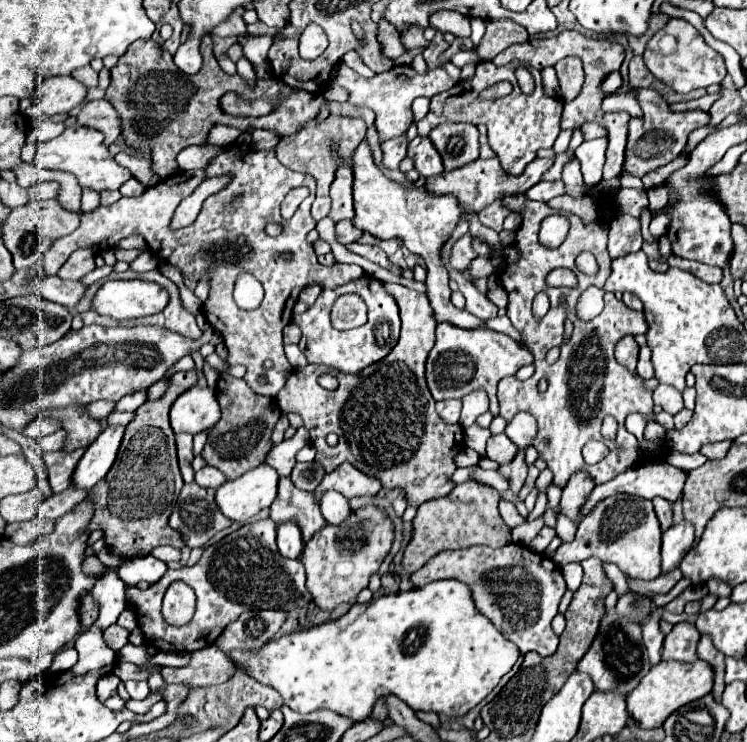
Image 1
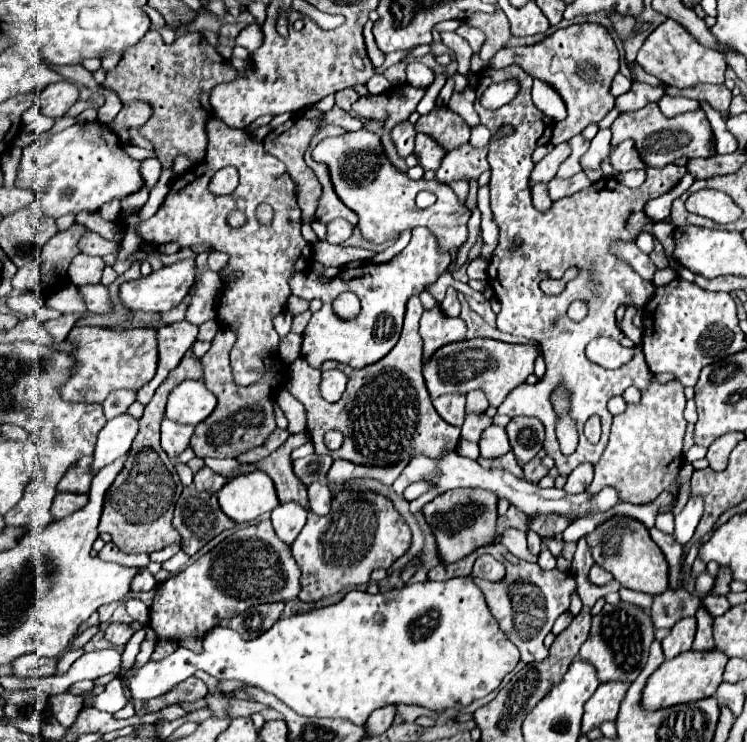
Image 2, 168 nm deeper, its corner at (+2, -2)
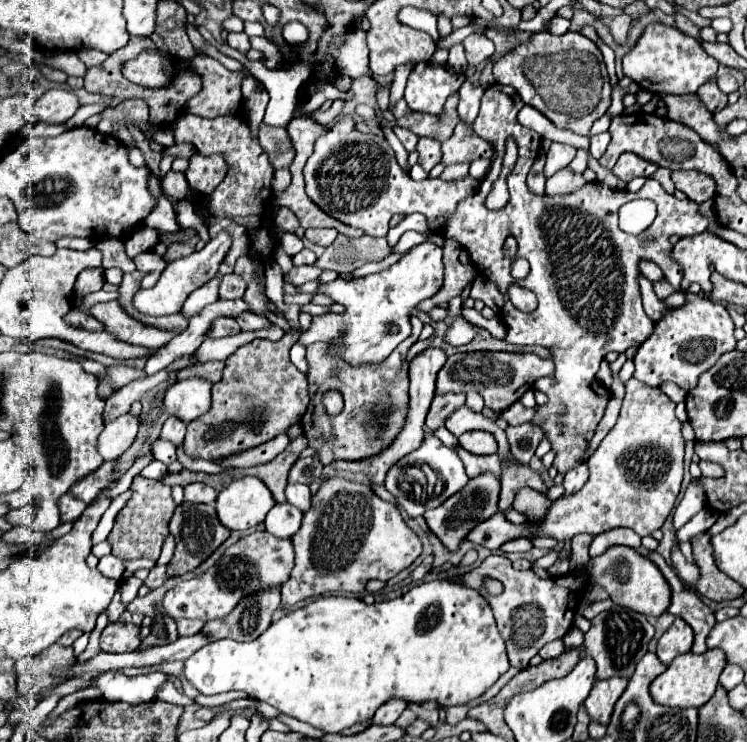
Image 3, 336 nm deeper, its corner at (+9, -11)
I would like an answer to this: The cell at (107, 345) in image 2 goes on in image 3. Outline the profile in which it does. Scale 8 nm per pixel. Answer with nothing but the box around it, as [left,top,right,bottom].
[100,367,146,399]

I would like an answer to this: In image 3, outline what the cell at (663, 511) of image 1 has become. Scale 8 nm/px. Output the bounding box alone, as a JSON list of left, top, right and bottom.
[650,551,716,653]

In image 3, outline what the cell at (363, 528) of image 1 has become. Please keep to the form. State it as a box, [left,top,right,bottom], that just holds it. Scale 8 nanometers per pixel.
[282,477,422,605]

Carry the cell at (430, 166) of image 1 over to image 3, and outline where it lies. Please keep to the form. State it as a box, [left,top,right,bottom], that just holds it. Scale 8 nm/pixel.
[416,139,442,171]

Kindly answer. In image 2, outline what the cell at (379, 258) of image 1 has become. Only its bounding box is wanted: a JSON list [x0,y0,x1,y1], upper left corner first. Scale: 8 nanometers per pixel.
[313,240,375,268]

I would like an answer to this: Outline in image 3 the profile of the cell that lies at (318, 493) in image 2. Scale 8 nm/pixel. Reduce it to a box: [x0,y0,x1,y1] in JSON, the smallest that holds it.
[286,483,312,511]

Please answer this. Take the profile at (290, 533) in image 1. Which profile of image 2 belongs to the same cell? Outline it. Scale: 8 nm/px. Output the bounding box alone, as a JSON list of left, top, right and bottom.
[271,502,307,546]

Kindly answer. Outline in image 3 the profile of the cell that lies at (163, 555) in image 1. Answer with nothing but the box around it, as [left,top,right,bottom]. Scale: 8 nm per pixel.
[158,535,174,565]

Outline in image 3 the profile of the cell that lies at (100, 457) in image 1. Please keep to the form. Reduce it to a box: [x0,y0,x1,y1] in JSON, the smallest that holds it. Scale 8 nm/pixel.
[98,413,140,461]

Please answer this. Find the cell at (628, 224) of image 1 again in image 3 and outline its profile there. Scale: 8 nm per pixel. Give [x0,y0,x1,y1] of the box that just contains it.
[640,275,670,323]

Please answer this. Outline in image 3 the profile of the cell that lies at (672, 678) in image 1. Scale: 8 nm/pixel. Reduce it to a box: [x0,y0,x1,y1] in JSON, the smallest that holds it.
[650,649,726,707]

